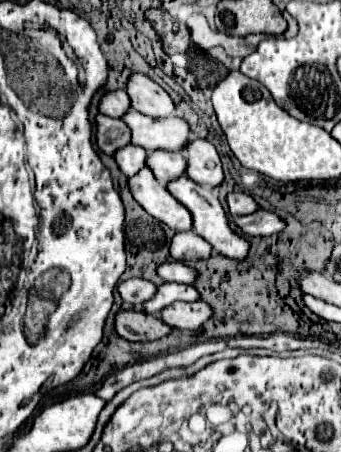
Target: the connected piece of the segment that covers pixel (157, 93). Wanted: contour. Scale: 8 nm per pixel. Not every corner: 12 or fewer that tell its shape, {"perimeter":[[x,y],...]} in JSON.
{"perimeter":[[143,74],[129,78],[131,108],[151,118],[175,112],[171,96]]}

